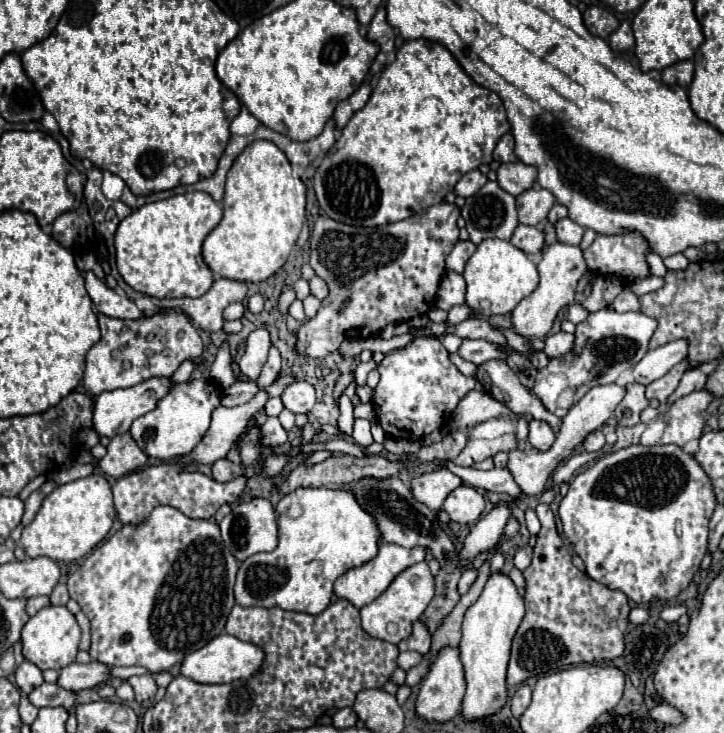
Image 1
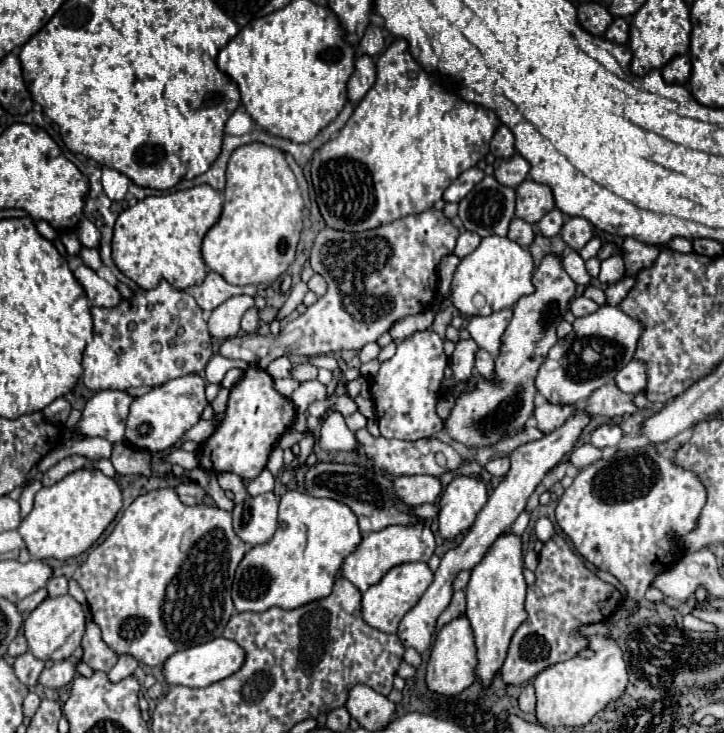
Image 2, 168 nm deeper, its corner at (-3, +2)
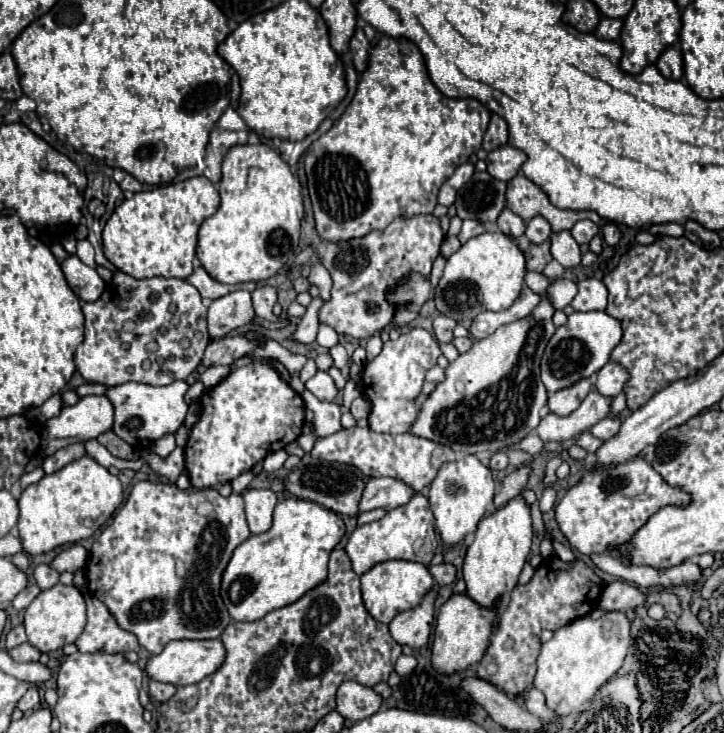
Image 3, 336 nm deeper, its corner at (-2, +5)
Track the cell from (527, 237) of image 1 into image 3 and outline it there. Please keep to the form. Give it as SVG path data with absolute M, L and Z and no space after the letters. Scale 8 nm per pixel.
M504 209L504 211L500 213L496 225L498 225L498 229L500 229L502 233L514 235L514 237L522 237L522 235L524 235L524 229L526 229L522 217L514 215L510 209Z

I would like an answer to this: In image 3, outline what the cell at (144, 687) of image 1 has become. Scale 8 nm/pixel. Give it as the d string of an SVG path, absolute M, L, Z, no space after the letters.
M150 681L150 699L152 701L168 701L172 695L176 693L176 685L170 683L158 683L158 681Z

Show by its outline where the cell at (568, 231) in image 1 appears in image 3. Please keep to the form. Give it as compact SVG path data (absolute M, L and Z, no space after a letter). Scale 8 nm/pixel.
M582 219L582 221L578 221L572 229L572 237L578 241L578 243L590 243L590 239L594 237L594 235L598 235L598 225L596 223L592 223L592 221L588 221L588 219Z

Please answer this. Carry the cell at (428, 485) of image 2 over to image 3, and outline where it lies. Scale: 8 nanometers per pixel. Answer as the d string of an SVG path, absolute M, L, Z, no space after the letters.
M386 477L368 479L362 499L358 503L358 511L364 513L376 507L394 509L408 503L412 495L414 491L410 491L410 487L406 487L406 483L402 483L400 479L386 479Z

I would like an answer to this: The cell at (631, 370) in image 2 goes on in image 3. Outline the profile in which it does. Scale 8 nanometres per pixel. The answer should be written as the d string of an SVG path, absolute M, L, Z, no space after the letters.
M606 363L596 373L594 389L604 397L616 397L618 393L622 393L624 383L626 383L626 371L622 371L622 367L618 367L618 363Z

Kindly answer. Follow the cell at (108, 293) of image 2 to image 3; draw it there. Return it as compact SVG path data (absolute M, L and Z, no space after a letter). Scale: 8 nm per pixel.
M68 255L60 267L70 289L80 297L80 301L94 301L98 295L102 295L106 283L100 279L96 269L84 265L76 255Z

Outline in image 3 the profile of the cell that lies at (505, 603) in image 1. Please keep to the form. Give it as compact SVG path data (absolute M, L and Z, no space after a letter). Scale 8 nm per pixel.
M516 495L506 505L484 515L478 523L474 541L470 543L464 557L464 581L468 595L480 605L496 605L500 595L506 595L508 589L514 589L518 575L526 563L532 545L532 519L530 507L522 495Z

